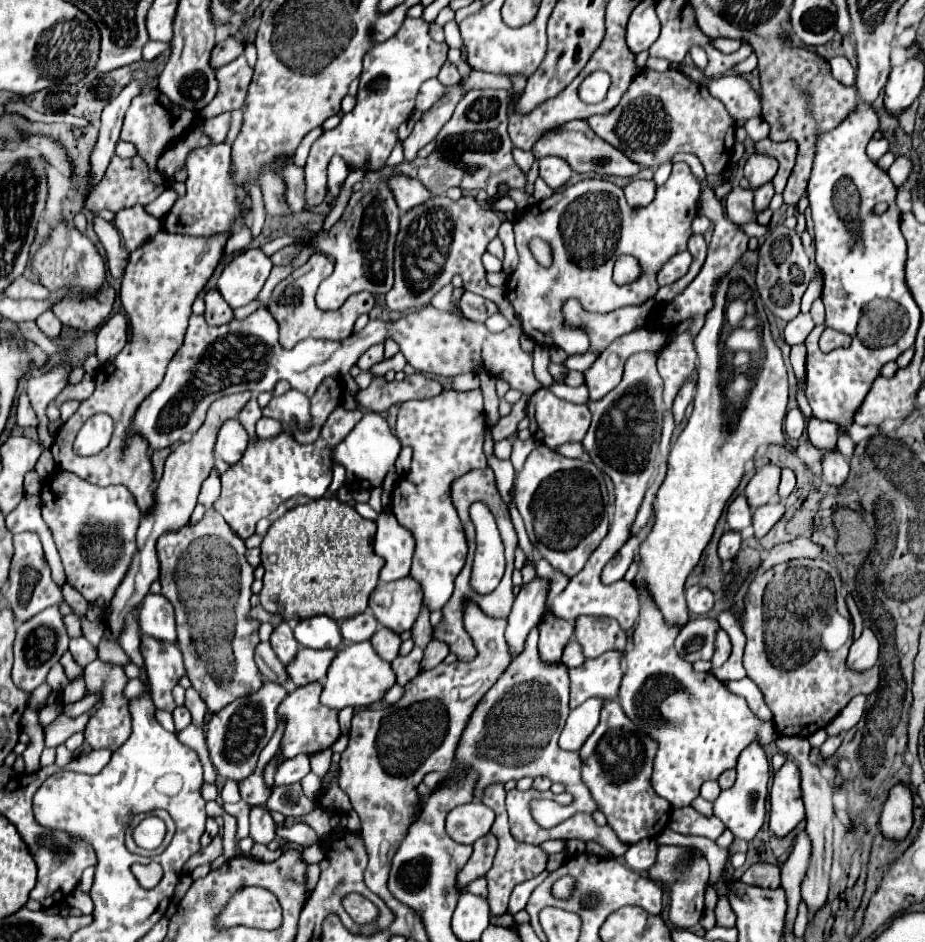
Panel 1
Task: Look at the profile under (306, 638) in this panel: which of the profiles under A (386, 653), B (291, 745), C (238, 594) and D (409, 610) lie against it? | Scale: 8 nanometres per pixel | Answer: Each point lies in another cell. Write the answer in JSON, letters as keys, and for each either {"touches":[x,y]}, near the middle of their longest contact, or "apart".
{"A":"apart","B":"apart","C":"apart","D":"apart"}

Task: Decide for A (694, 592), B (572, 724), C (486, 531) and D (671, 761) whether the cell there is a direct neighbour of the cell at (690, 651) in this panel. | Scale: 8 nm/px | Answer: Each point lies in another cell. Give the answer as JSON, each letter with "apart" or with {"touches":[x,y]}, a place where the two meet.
{"A":{"touches":[700,616]},"B":"apart","C":"apart","D":{"touches":[677,651]}}

